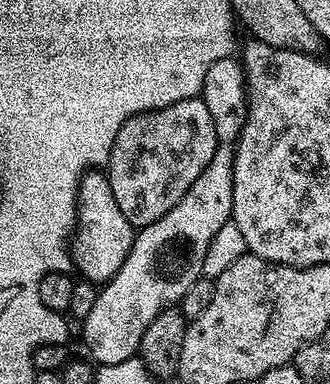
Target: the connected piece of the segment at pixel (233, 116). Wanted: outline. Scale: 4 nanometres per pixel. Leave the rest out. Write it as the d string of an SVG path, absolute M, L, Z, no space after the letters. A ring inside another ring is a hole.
M226 56L209 68L205 76L201 99L209 106L209 114L213 114L213 124L217 130L219 145L205 170L197 177L197 182L185 190L185 198L165 214L165 218L157 218L149 226L138 229L143 236L151 236L151 240L163 240L163 244L175 244L179 248L179 256L187 260L187 264L195 264L199 256L205 258L209 250L209 242L231 220L233 210L233 166L235 165L235 145L243 123L247 121L247 78L243 74L243 65L238 59Z

